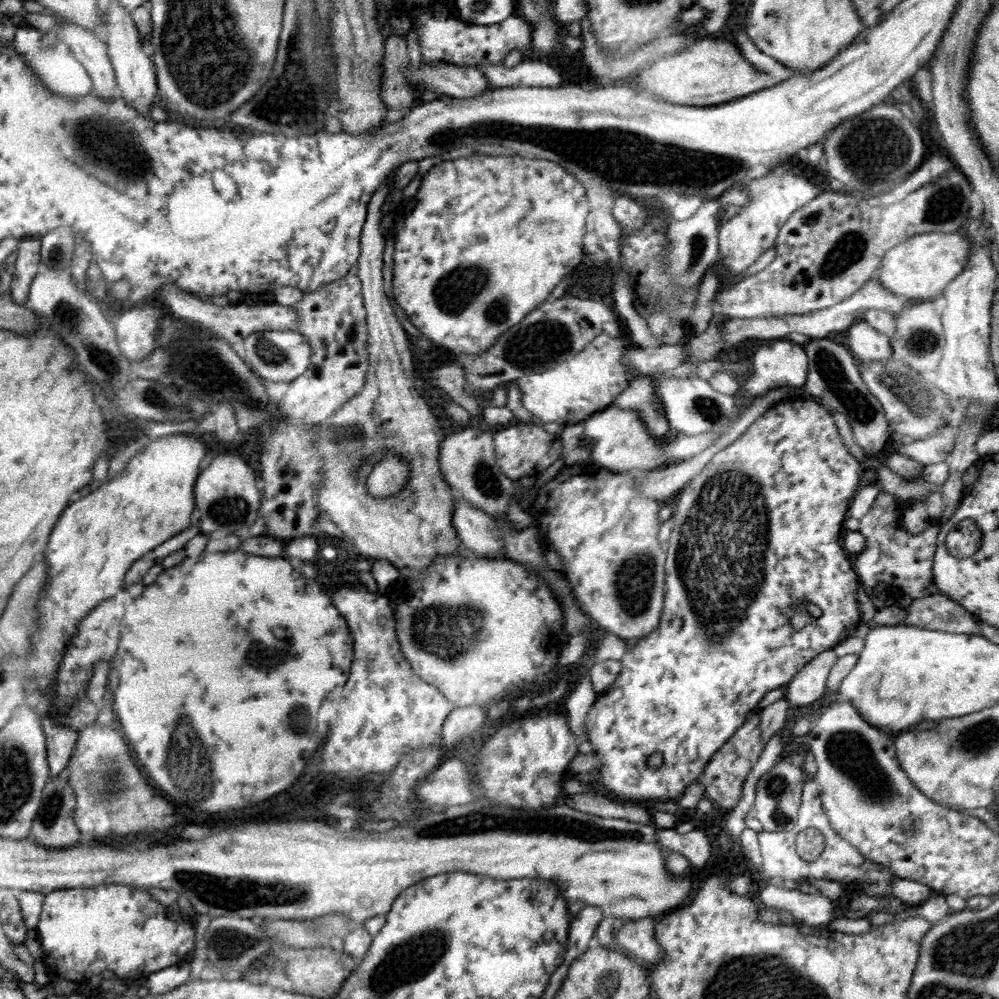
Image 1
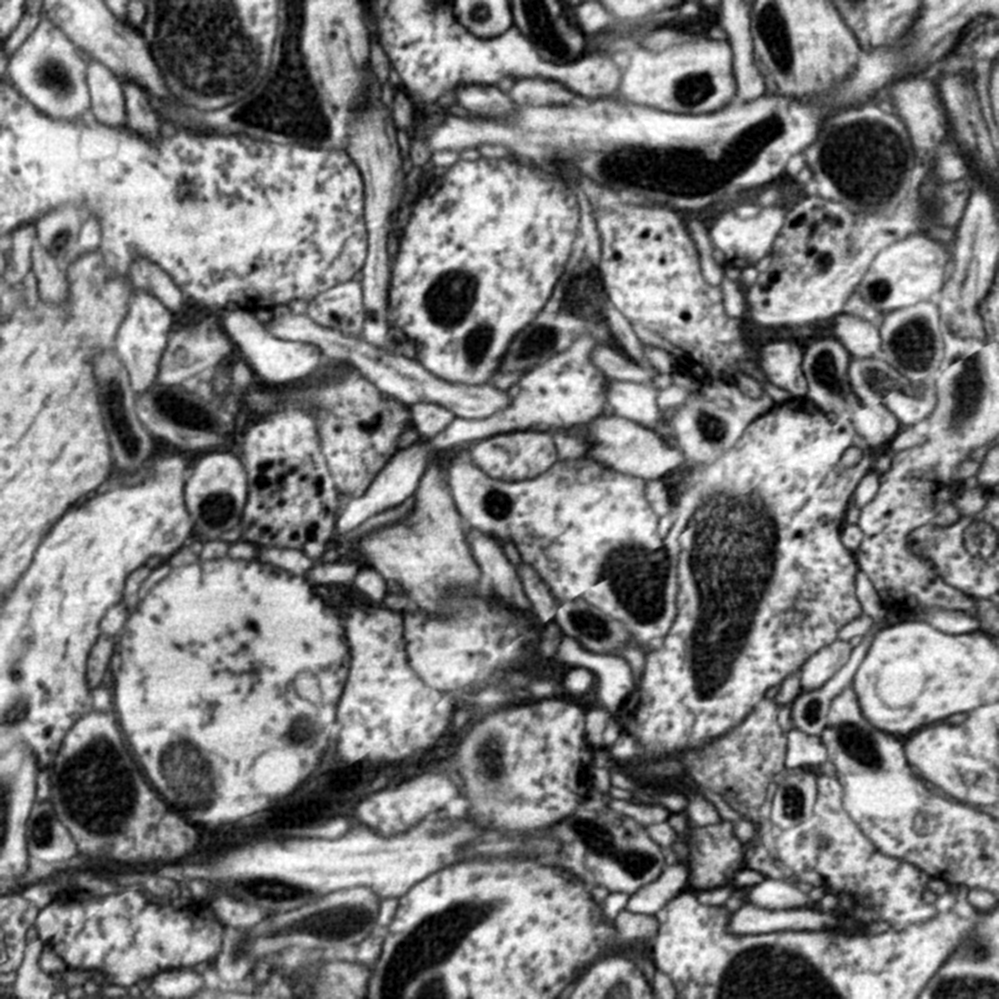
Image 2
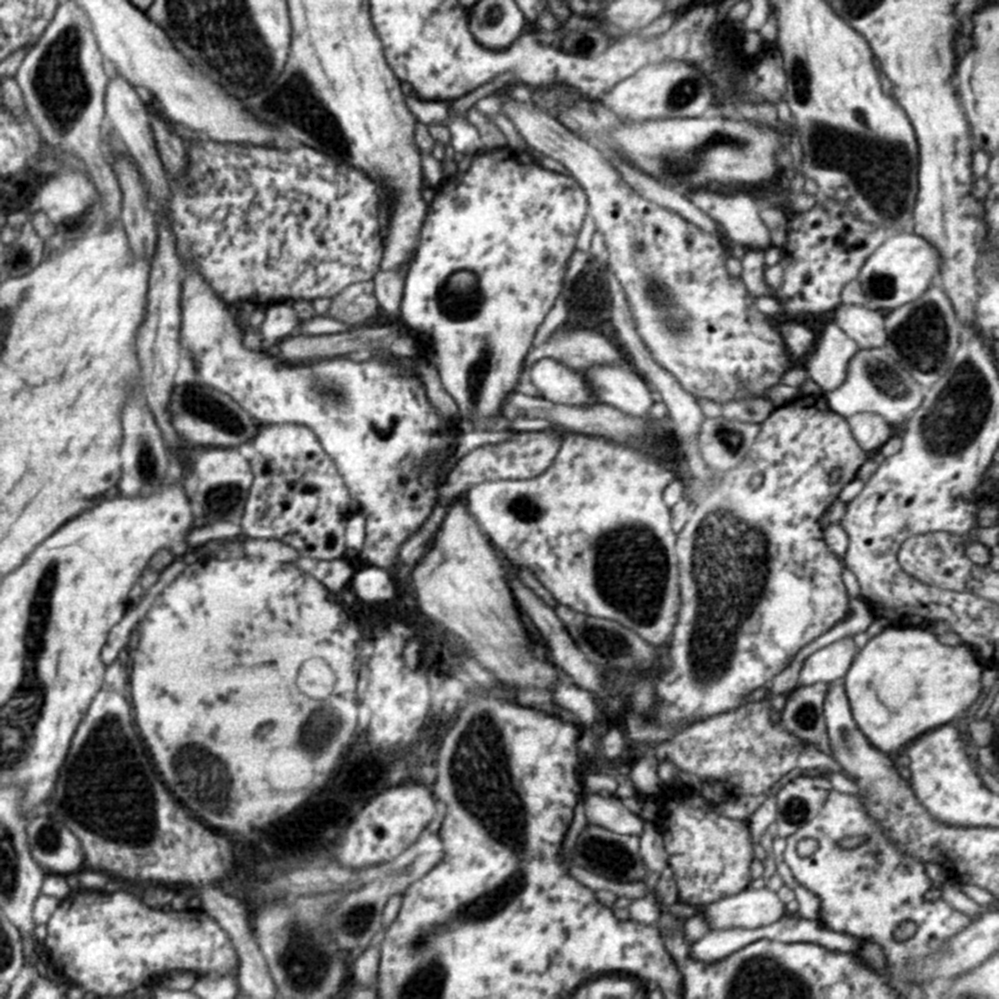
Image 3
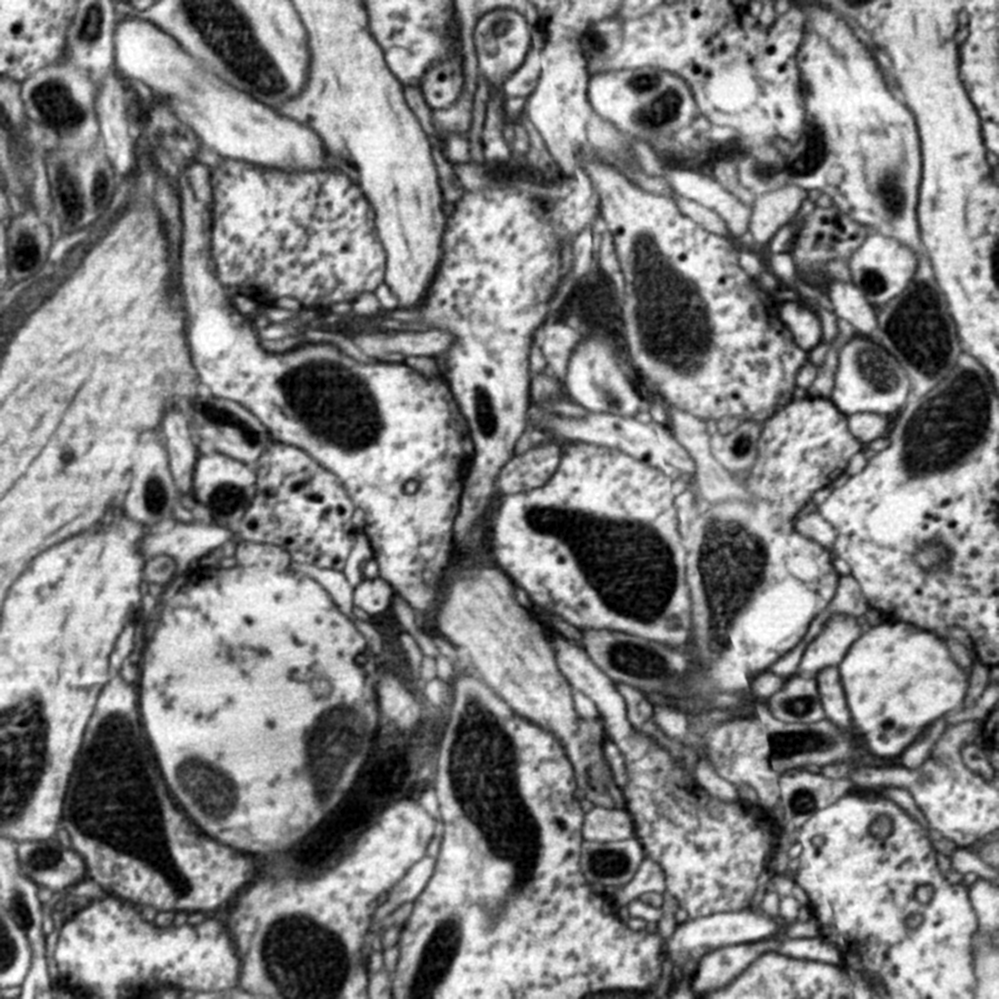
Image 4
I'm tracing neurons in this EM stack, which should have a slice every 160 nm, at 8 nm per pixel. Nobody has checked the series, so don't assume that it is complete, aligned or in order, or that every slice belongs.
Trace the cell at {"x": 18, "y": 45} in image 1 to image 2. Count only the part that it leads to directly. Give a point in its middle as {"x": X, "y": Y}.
{"x": 46, "y": 69}

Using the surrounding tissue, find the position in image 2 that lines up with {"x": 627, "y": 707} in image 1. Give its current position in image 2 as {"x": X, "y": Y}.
{"x": 634, "y": 703}

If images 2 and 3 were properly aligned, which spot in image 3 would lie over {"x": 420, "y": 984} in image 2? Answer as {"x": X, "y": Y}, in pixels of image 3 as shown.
{"x": 413, "y": 988}

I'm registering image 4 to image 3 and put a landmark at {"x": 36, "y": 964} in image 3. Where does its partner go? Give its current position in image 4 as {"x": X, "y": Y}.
{"x": 38, "y": 971}

